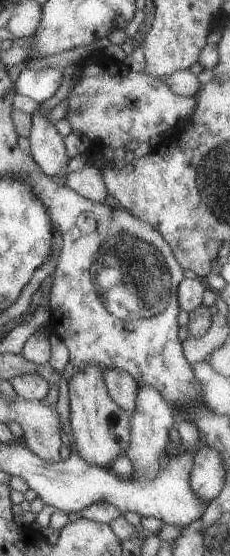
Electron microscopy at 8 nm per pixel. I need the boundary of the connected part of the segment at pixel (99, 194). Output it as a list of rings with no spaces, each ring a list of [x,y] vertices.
[[[88,164],[77,171],[68,172],[64,184],[83,198],[101,204],[107,194],[100,171]]]

